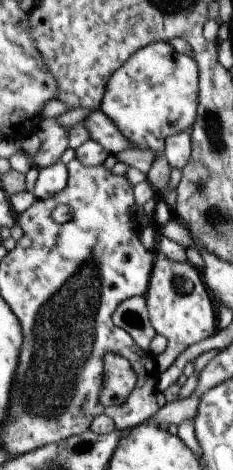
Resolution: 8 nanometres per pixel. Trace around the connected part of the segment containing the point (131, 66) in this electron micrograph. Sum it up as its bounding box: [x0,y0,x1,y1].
[100,42,198,155]

